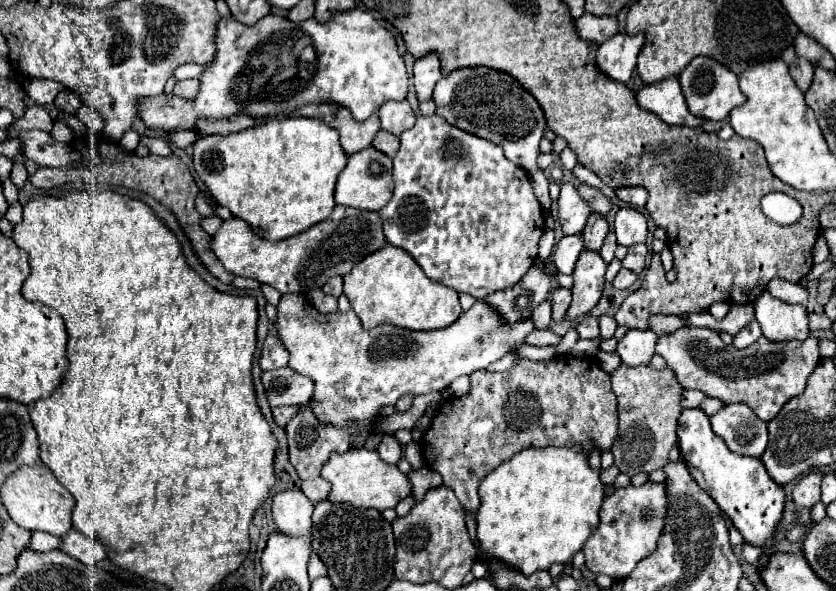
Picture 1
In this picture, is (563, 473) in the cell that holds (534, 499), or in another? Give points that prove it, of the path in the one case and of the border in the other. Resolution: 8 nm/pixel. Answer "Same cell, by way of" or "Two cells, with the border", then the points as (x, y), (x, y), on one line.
Same cell, by way of (552, 497)

